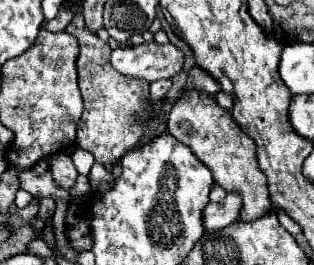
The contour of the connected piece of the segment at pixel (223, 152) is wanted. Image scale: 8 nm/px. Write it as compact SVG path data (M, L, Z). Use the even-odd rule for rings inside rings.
M199 92L181 94L169 114L169 134L173 134L179 142L187 144L193 154L201 162L205 162L209 170L213 170L213 178L221 188L241 196L243 206L237 218L239 222L253 222L261 218L261 214L265 216L273 210L267 194L267 176L259 168L257 146L253 144L253 138L249 138L237 126L237 122L233 122L233 116L223 110L213 100L213 96L203 96Z

